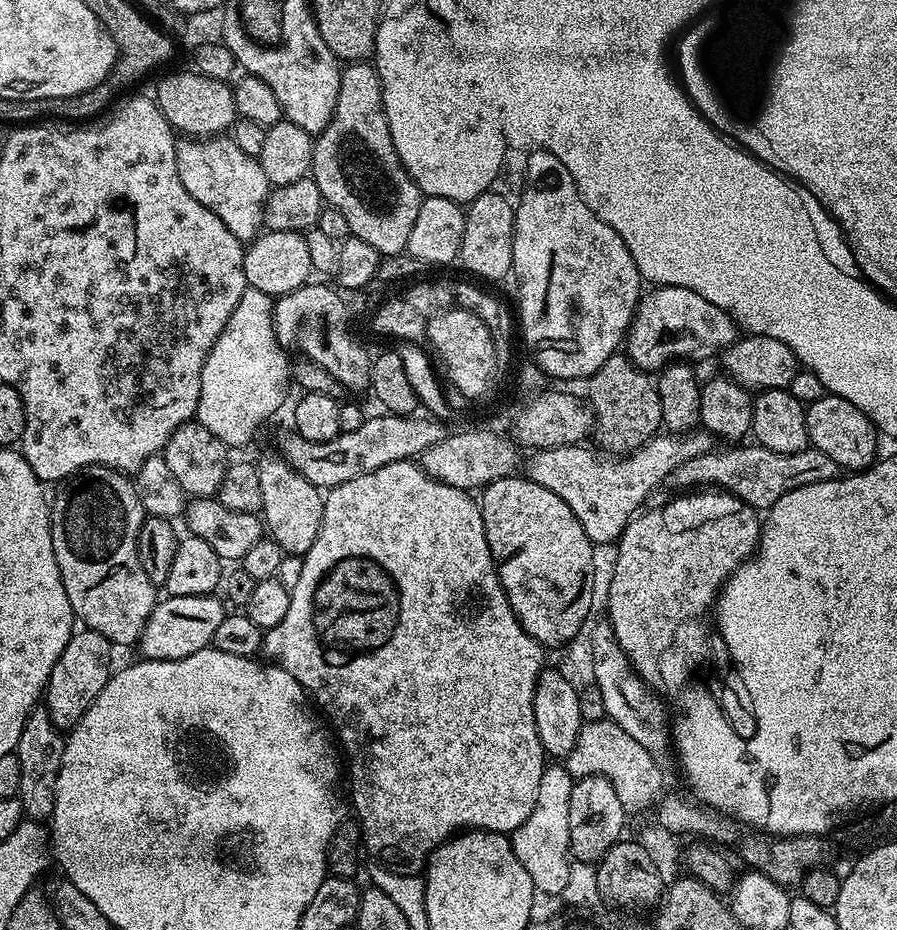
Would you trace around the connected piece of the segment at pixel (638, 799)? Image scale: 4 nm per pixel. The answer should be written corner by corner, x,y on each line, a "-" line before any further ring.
599,719
585,721
580,728
578,742
568,757
565,757
565,768
576,780
588,776
605,777
617,791
618,802
622,803
627,815
632,816
647,809
649,811
664,792
662,790
664,776
659,761
656,761
648,750
643,749
613,720

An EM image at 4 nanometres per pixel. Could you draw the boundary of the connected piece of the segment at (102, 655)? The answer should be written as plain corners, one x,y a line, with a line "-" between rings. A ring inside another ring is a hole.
85,628
75,631
71,639
61,647
44,691
44,706
57,728
70,730
101,693
112,673
110,651
112,645
108,640
96,631

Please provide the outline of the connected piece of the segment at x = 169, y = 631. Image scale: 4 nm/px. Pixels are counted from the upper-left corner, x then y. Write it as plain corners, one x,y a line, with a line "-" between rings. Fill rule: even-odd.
219,595
170,596
157,599
138,641
139,655
145,660
181,660
209,647
214,630
226,615
226,604

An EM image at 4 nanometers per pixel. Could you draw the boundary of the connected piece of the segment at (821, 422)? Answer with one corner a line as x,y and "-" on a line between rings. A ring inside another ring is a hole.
825,394
807,405
805,424
809,445
822,450
826,458
834,458
840,469
855,474
876,463
878,429
870,422
870,418
866,418
866,414
862,414
862,410
858,410
858,406
854,406
854,402
846,402
846,398

